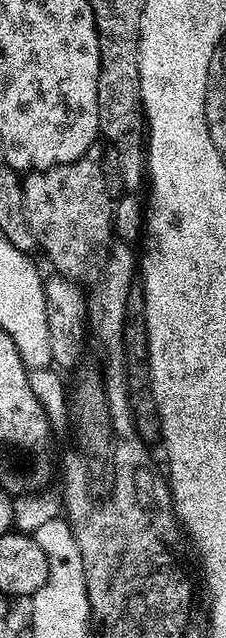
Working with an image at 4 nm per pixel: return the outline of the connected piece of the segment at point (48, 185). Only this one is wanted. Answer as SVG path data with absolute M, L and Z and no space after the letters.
M92 157L75 159L73 163L63 163L45 171L29 171L22 179L22 201L26 221L34 233L39 250L46 259L56 259L68 275L92 275L96 271L96 263L100 263L100 243L104 243L104 235L108 235L108 203L114 198L113 192L106 185L106 177L102 173L99 162Z

